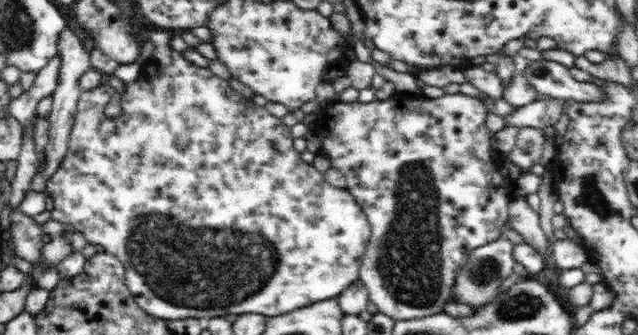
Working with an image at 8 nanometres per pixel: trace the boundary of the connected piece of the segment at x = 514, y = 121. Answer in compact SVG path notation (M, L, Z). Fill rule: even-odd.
M550 98L550 100L535 100L530 104L516 107L512 114L504 117L508 127L534 127L544 129L554 126L561 117L567 99Z

